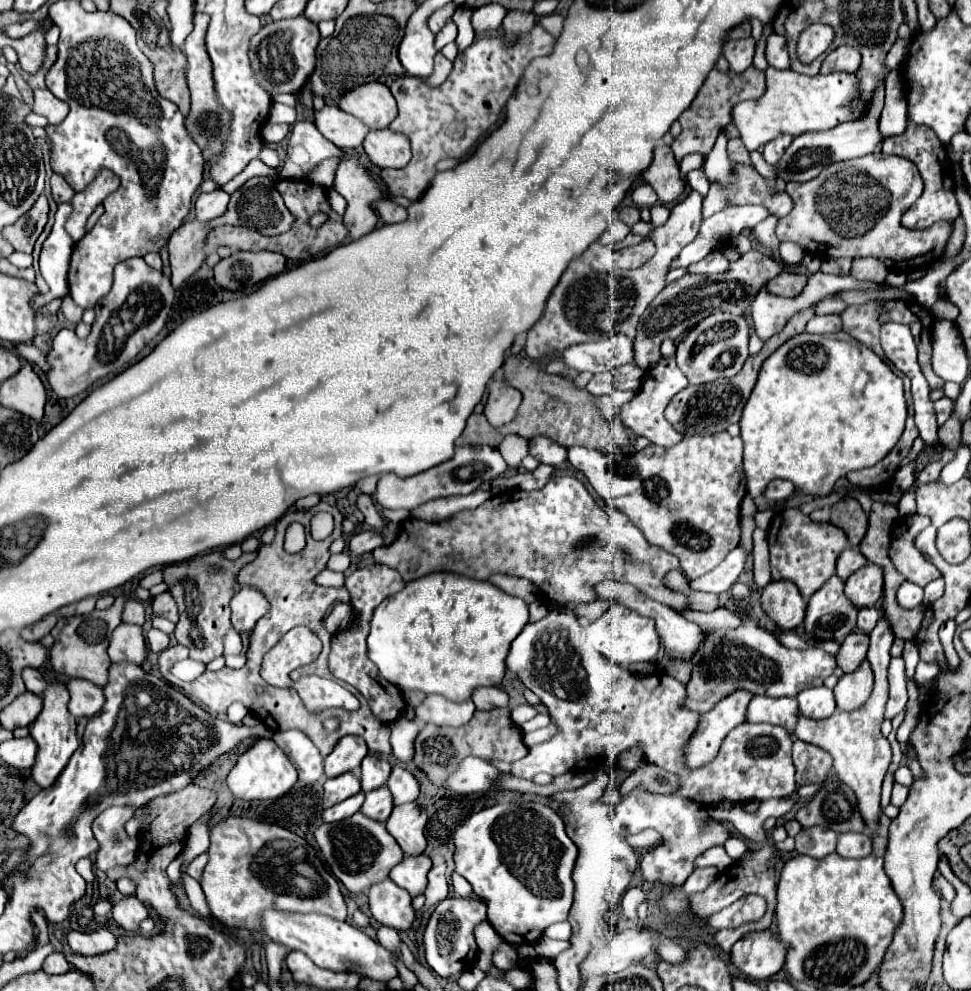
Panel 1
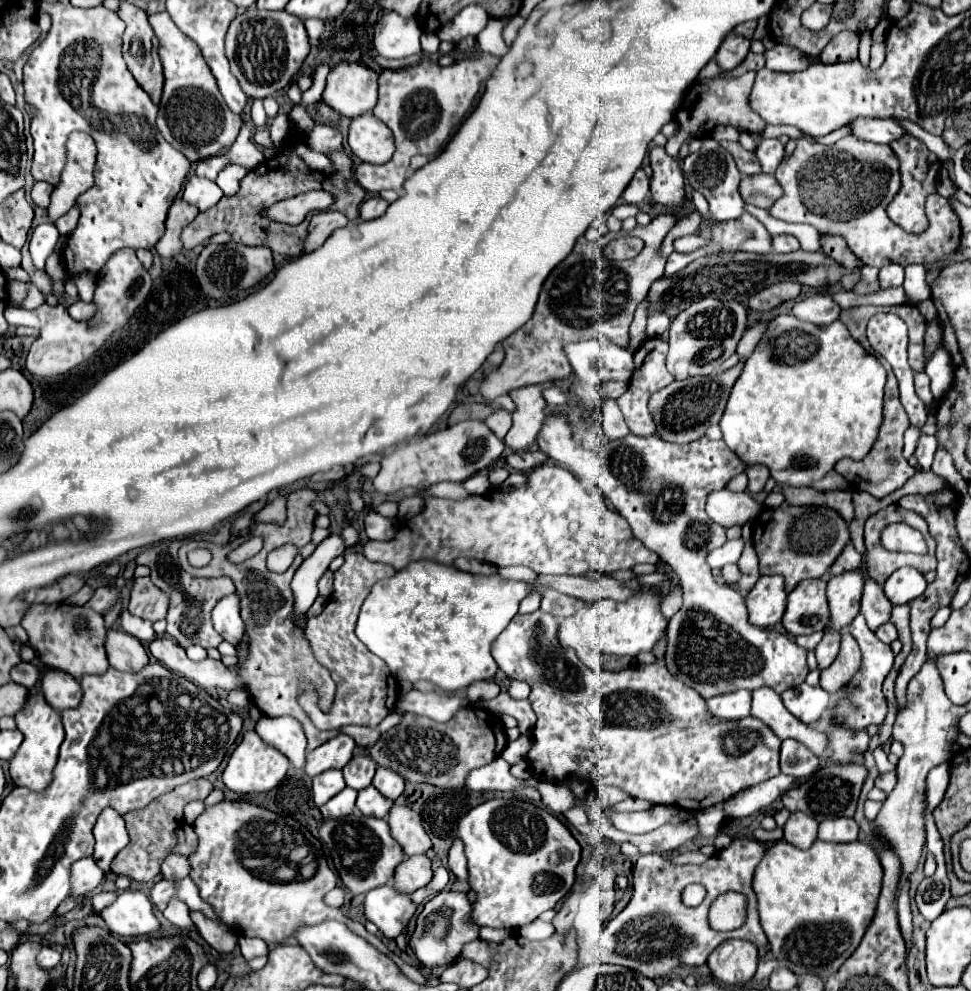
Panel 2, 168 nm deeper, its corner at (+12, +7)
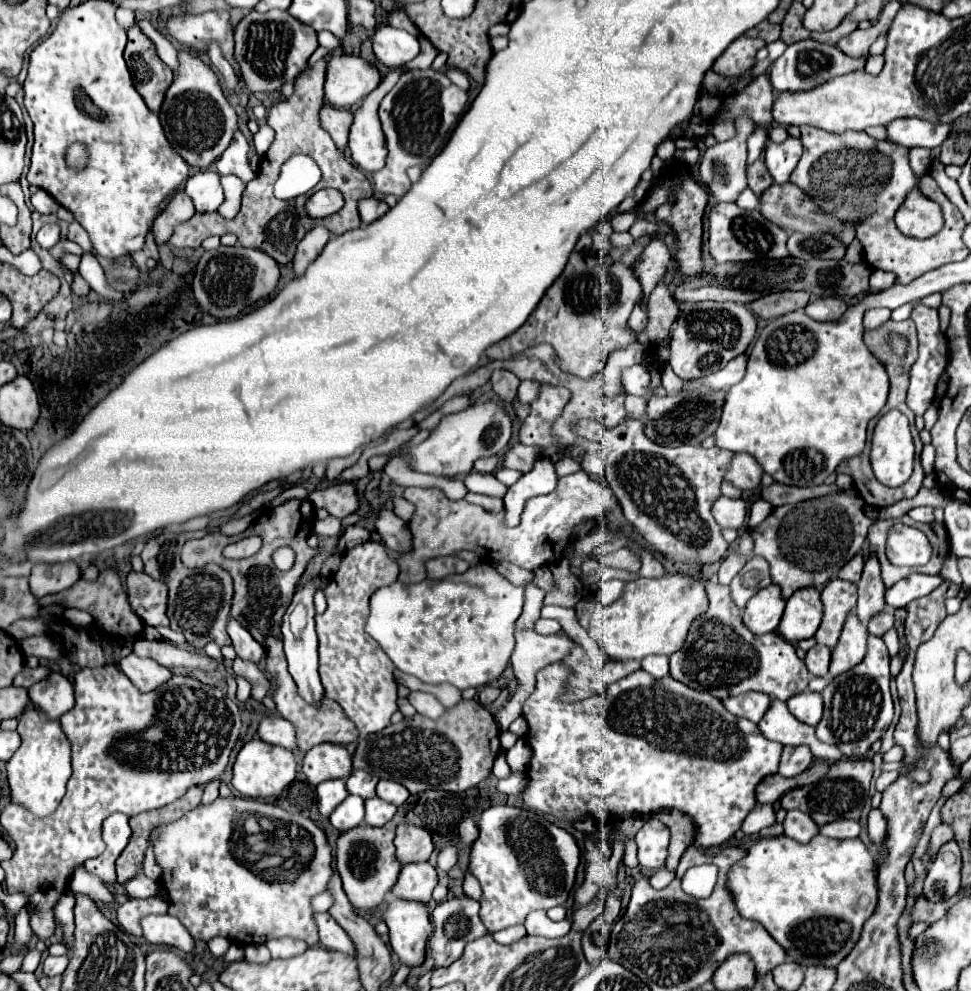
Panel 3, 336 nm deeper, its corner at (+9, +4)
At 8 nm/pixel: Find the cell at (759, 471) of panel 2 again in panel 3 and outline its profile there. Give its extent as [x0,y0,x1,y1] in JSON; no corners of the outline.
[726,454,762,490]

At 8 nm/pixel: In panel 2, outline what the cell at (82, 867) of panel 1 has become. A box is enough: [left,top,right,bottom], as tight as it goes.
[71,857,103,897]

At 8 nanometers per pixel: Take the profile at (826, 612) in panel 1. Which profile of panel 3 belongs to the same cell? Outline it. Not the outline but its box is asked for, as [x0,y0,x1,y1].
[778,586,824,642]

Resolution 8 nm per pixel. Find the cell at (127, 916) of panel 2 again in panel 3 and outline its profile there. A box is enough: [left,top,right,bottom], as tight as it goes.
[140,914,194,952]

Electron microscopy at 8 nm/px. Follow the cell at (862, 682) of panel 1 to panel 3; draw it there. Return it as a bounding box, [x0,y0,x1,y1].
[830,614,866,678]

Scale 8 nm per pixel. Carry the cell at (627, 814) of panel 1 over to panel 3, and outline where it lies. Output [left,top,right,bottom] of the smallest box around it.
[636,818,670,870]

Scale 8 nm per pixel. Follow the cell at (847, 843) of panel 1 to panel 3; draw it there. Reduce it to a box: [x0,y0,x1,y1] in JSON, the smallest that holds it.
[820,820,860,840]

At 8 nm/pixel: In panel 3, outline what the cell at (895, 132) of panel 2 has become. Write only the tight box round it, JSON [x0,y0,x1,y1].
[886,118,950,148]

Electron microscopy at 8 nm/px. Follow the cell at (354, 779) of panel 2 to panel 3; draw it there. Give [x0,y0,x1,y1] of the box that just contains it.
[346,770,378,800]

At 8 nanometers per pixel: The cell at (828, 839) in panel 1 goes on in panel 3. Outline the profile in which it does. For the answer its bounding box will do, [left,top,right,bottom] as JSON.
[784,810,818,844]

